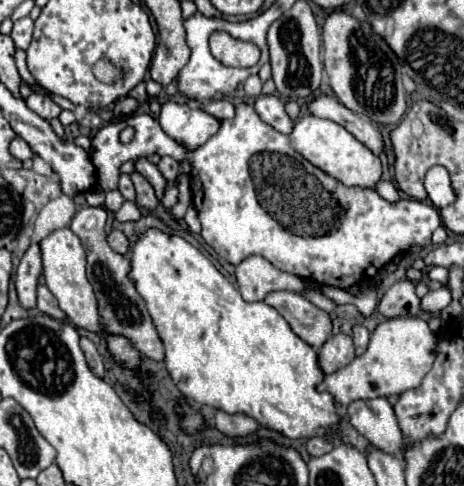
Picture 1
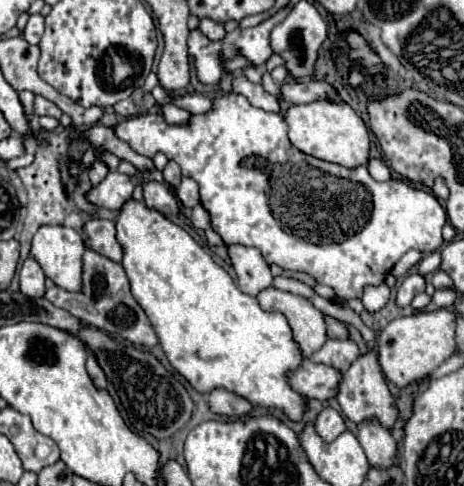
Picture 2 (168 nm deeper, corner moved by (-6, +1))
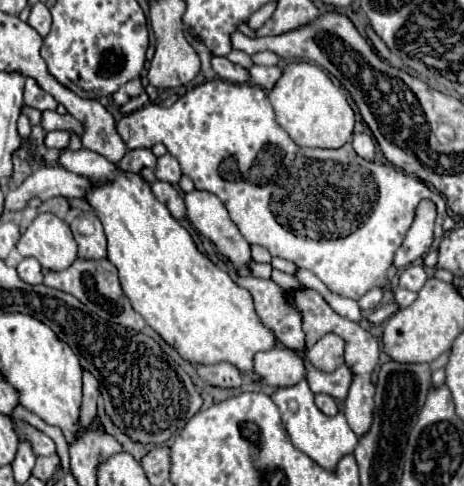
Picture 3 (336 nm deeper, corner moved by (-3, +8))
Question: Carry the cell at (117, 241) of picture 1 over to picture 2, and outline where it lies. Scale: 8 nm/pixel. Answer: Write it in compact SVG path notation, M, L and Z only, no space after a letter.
M90 219L82 227L86 247L98 251L100 255L110 257L112 261L120 261L124 257L124 249L116 239L116 225L106 219Z

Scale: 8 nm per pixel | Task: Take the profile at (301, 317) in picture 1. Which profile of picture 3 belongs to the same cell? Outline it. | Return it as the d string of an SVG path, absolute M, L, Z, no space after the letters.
M239 276L235 282L249 290L259 320L275 334L281 344L293 350L305 350L305 332L301 328L299 310L285 304L285 290L281 286L277 286L273 280L255 276Z

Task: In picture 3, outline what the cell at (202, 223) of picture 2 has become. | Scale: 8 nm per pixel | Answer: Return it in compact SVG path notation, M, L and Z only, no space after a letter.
M191 190L191 192L185 194L185 206L187 206L187 218L193 222L193 226L195 226L203 236L207 236L207 238L217 246L217 250L219 250L223 256L227 256L227 258L235 264L239 276L249 276L247 262L251 260L251 248L249 248L247 240L243 240L243 236L241 236L241 232L237 230L237 226L231 222L229 214L227 214L227 210L225 210L225 206L223 206L223 202L221 202L215 194L211 194L211 192L207 192L207 190Z

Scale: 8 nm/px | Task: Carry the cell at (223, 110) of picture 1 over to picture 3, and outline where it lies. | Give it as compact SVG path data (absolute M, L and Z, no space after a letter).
M143 92L140 96L131 99L125 105L120 106L120 110L124 114L131 113L141 107L143 107L146 102L148 102L149 96Z

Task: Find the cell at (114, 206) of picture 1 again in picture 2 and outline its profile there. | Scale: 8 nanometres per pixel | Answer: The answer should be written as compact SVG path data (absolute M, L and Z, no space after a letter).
M144 171L142 177L134 177L130 179L128 175L122 175L122 173L108 173L106 179L98 185L98 187L92 187L92 191L88 193L88 199L92 203L96 203L98 207L106 207L106 209L120 209L130 197L132 197L132 191L136 187L136 183L142 183L146 179L154 179L158 183L164 183L172 193L176 191L172 185L168 185L162 177L160 171Z

